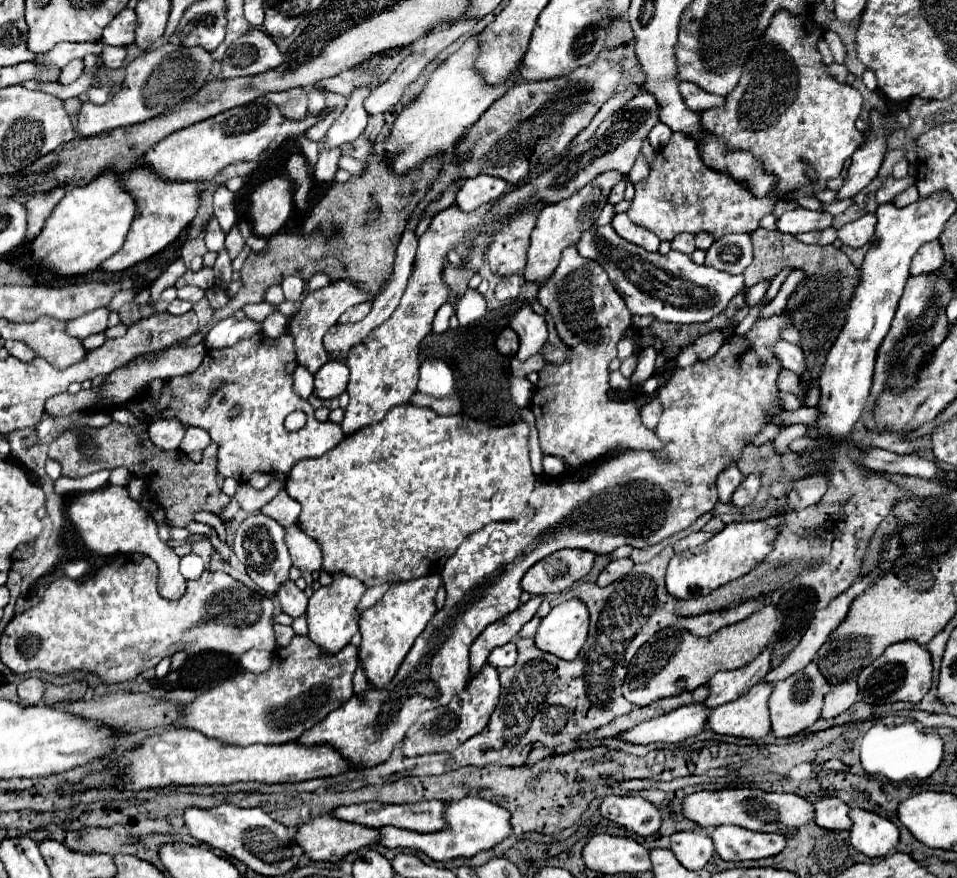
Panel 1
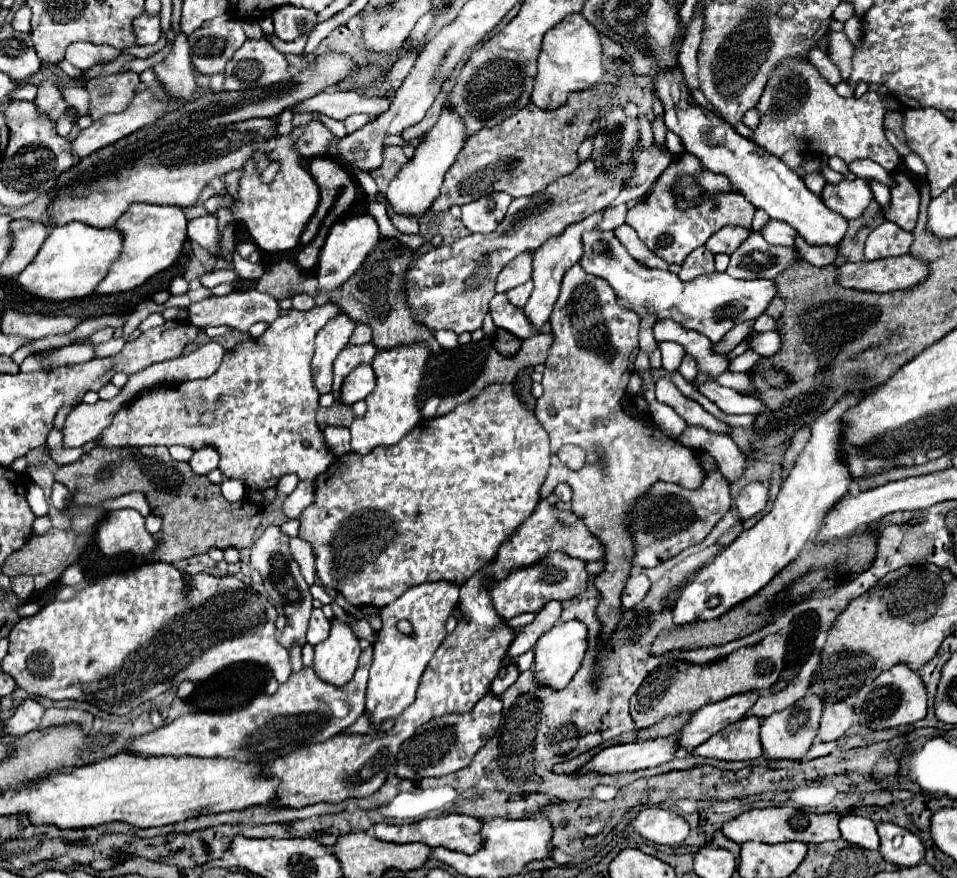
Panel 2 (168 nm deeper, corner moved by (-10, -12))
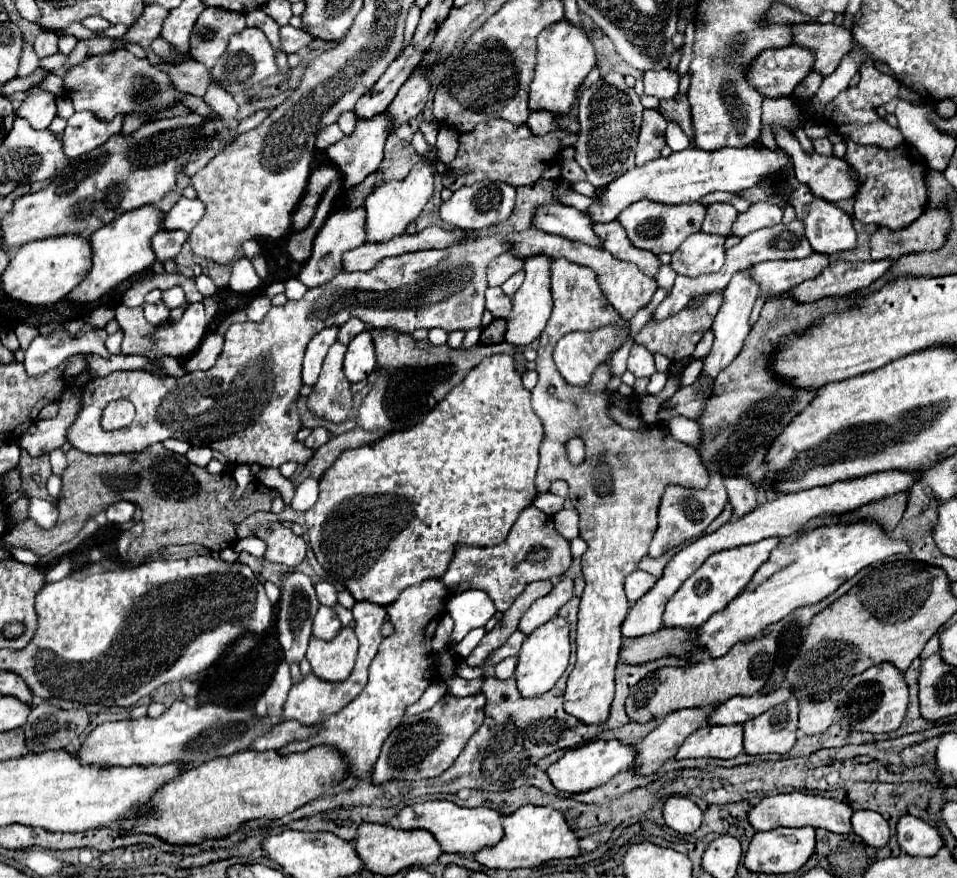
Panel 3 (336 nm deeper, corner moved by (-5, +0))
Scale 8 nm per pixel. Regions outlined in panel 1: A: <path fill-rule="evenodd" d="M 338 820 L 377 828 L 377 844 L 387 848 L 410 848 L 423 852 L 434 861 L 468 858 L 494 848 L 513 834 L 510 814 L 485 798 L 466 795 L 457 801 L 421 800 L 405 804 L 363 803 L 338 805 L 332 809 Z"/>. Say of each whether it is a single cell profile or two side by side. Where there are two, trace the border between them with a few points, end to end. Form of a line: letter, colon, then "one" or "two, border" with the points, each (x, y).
A: two, border (445, 803), (442, 812), (444, 826), (439, 830), (421, 832), (391, 825), (377, 828)

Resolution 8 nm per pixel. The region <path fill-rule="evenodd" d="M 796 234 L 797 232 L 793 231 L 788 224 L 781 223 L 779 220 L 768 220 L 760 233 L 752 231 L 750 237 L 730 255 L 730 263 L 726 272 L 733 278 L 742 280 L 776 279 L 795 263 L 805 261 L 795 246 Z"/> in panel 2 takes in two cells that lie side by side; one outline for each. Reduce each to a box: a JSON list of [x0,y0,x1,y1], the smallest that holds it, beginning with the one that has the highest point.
[[760,220,797,245],[726,231,805,280]]

